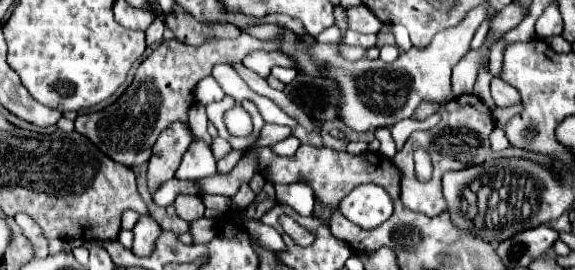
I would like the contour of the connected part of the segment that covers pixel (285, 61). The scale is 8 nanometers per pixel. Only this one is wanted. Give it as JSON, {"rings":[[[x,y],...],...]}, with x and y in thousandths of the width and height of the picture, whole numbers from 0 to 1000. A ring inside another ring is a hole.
{"rings":[[[443,193],[443,200],[433,200],[433,215],[426,215],[423,237],[457,289],[468,274],[475,244],[496,244],[510,259],[520,252],[517,222],[496,193]]]}

